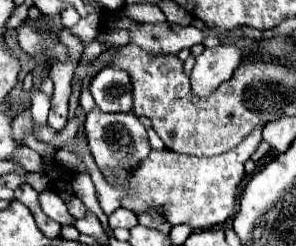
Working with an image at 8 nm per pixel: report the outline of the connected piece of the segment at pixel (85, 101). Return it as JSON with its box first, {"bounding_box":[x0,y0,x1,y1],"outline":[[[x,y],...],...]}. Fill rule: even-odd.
{"bounding_box":[79,77,96,113],"outline":[[[88,77],[83,86],[82,86],[82,90],[81,90],[81,96],[79,99],[79,103],[81,105],[81,107],[85,110],[86,113],[90,112],[96,105],[95,102],[91,96],[91,93],[89,92],[89,82],[92,79],[92,77]]]}

